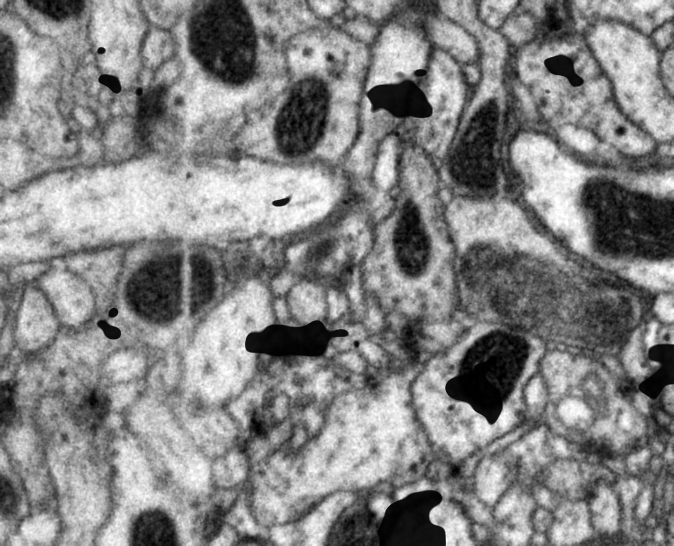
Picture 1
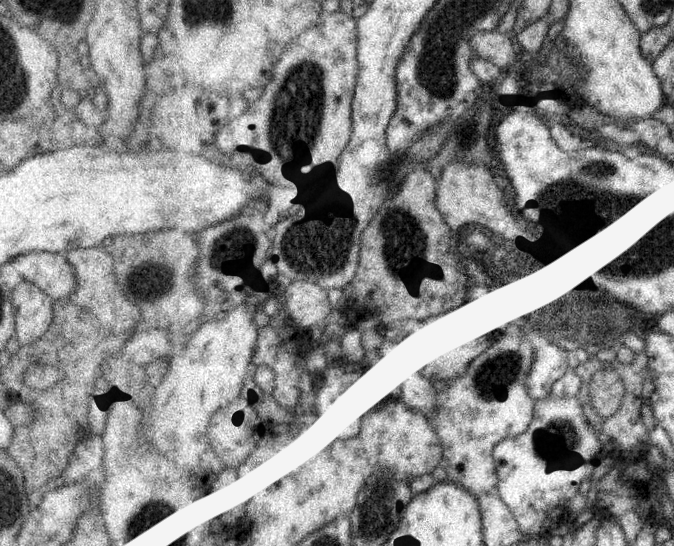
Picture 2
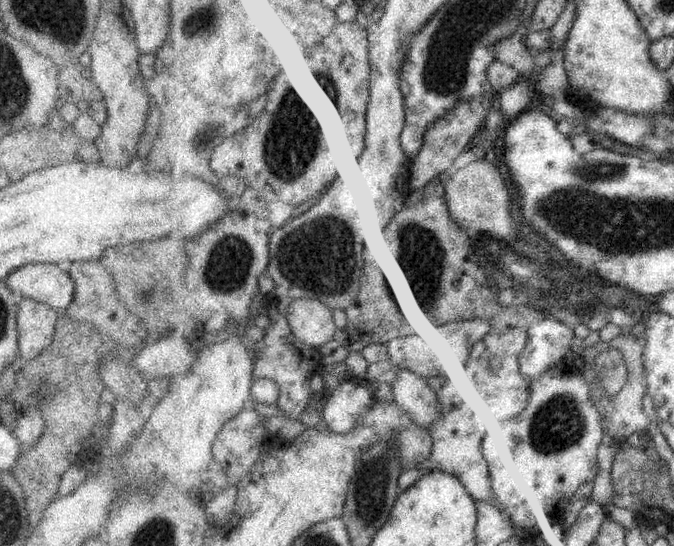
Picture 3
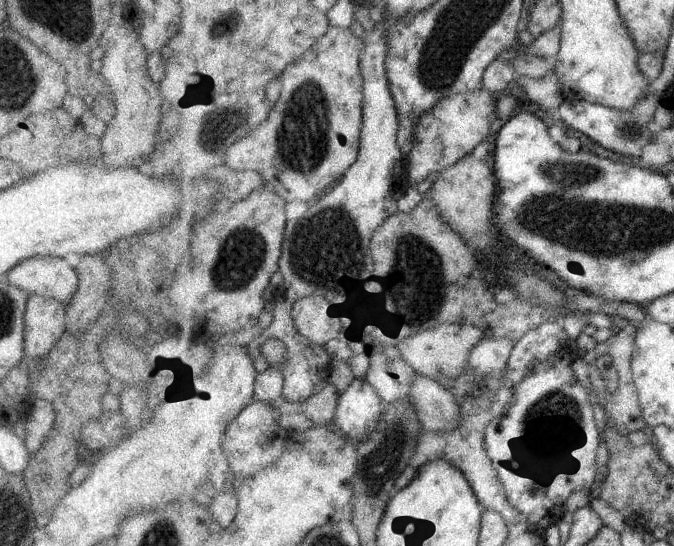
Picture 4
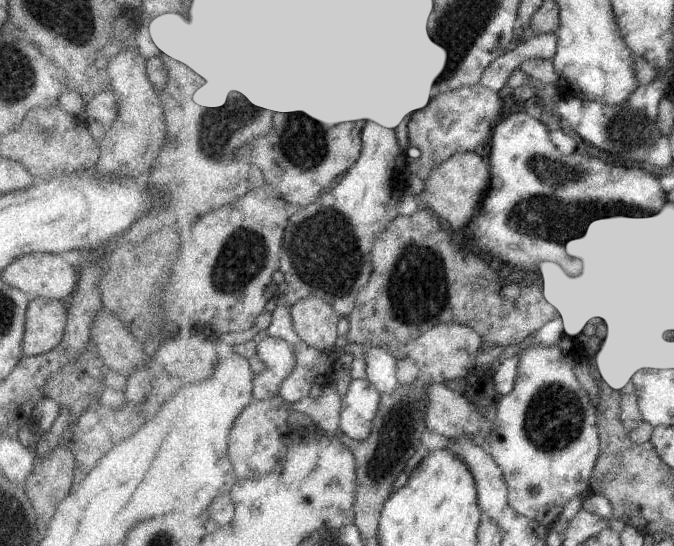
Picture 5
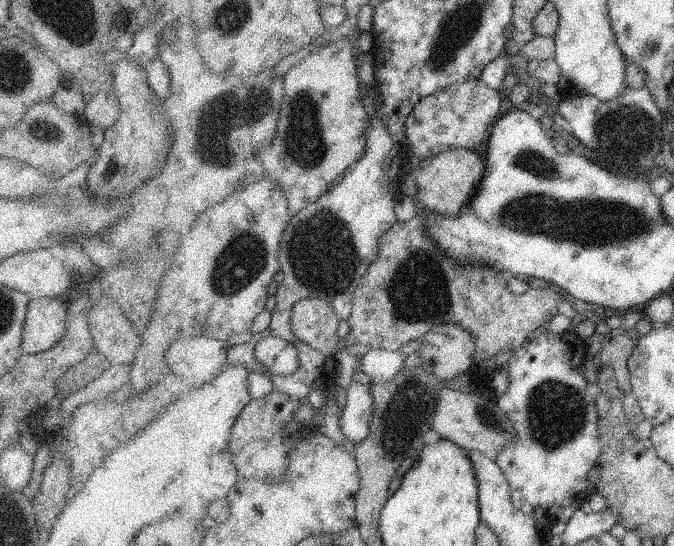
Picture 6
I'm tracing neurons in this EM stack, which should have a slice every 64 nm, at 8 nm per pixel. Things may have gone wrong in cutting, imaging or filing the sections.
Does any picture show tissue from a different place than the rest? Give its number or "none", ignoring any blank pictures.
none

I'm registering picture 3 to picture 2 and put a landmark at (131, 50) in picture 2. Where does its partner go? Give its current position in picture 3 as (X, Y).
(130, 66)

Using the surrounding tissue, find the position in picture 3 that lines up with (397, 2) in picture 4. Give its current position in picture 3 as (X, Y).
(401, 0)

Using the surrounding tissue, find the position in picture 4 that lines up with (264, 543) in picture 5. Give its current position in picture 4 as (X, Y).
(264, 543)

